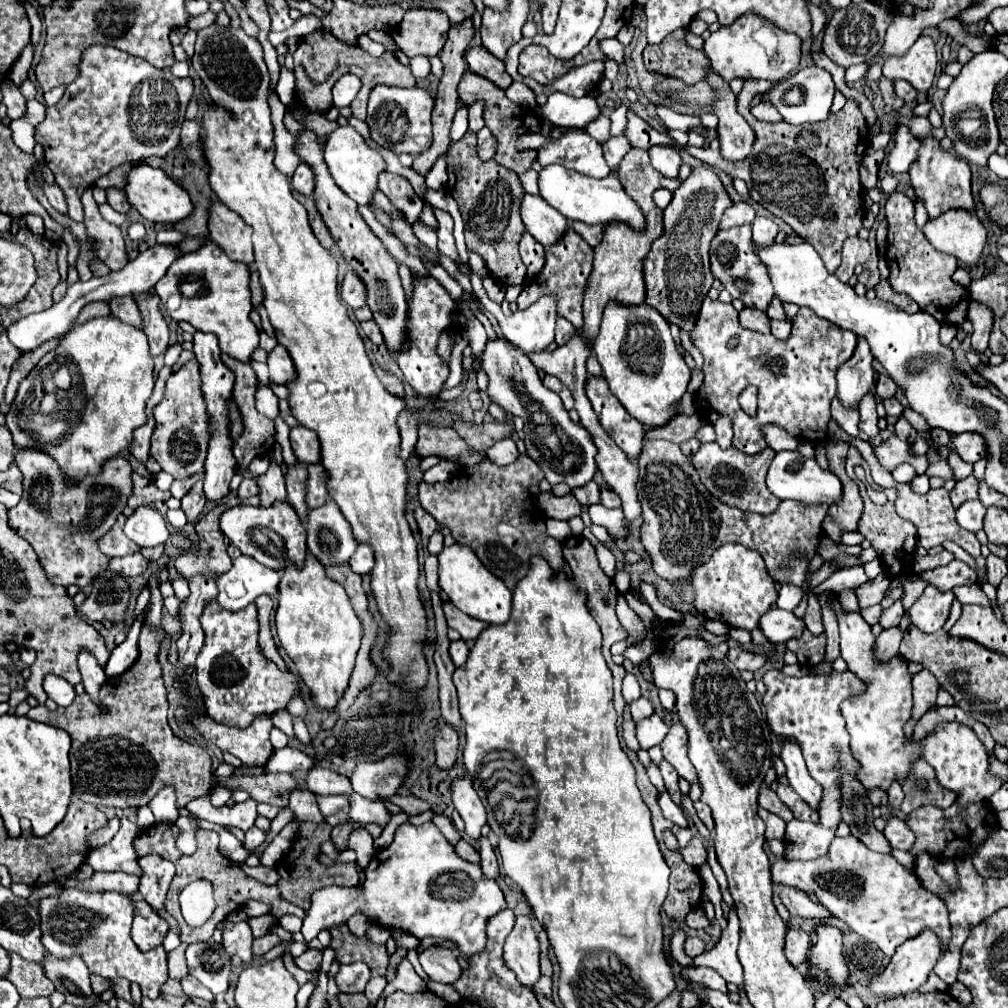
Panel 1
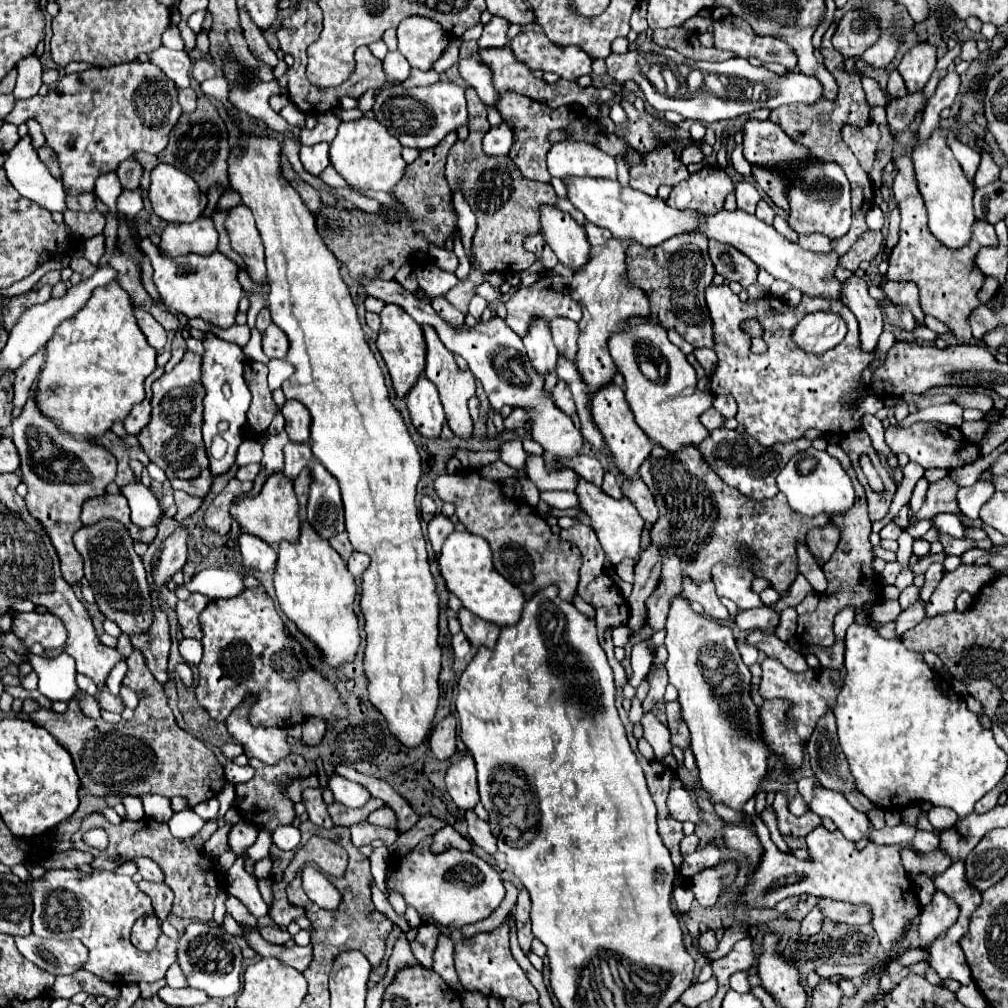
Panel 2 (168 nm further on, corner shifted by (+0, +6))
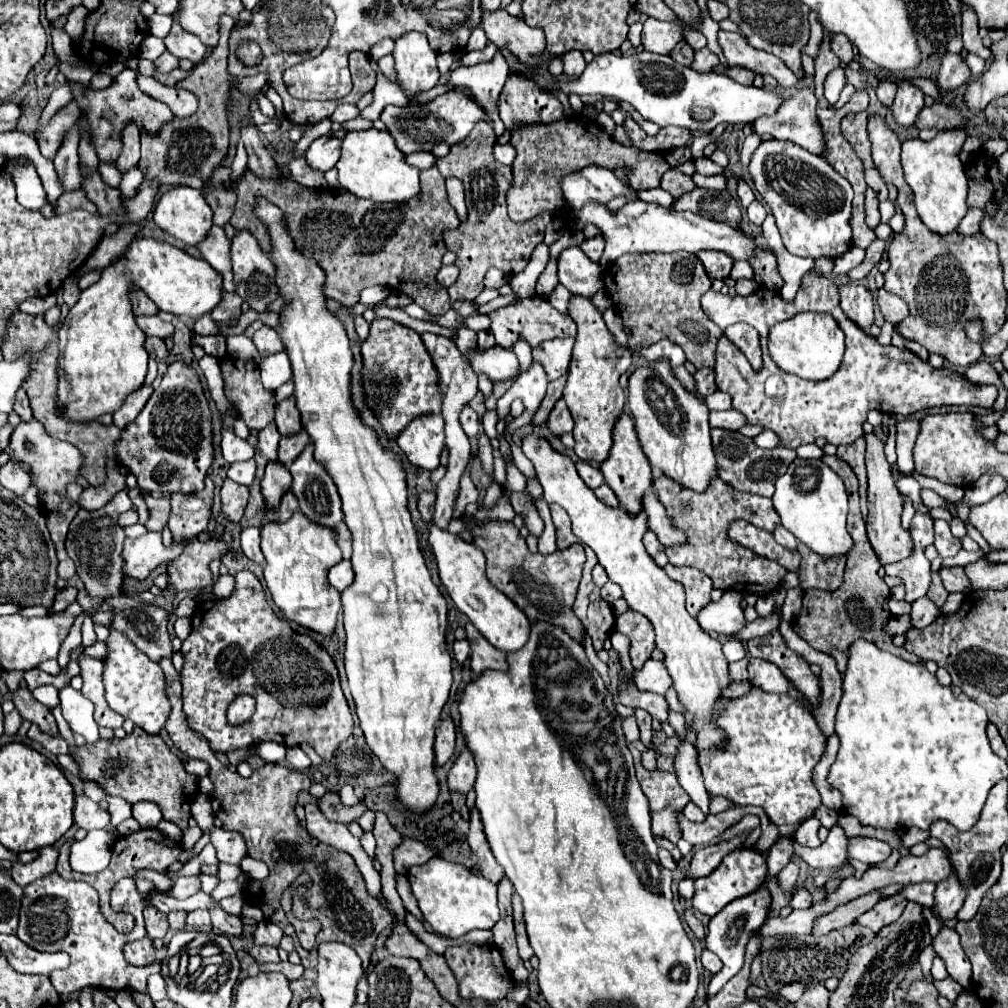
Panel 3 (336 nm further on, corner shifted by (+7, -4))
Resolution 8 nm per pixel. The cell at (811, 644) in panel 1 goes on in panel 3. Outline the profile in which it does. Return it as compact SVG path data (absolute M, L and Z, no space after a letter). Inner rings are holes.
M823 457L823 463L827 463L845 483L849 491L849 519L847 519L847 529L855 541L853 551L847 555L847 567L845 567L845 579L837 591L805 591L803 593L803 607L799 617L793 623L795 633L805 639L813 649L831 655L837 661L839 673L845 673L847 669L847 657L849 657L849 645L857 639L865 639L869 643L875 643L879 649L889 649L889 653L899 655L907 661L921 663L921 659L903 647L893 645L893 635L885 633L885 625L893 617L889 611L889 597L891 589L883 581L883 577L877 573L881 569L881 563L877 555L873 553L867 531L865 531L865 521L859 511L859 495L857 495L857 477L851 471L851 467L841 461L839 457Z

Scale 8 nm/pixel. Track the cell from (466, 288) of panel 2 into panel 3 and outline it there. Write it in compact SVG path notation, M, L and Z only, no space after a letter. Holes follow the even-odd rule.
M479 121L465 141L459 141L451 147L447 157L437 159L439 173L443 177L457 177L465 187L467 201L467 219L457 229L447 229L443 241L449 251L457 253L457 267L461 269L459 279L449 287L451 301L455 299L475 299L483 291L483 277L491 265L499 267L507 275L517 275L529 263L533 249L543 241L545 227L551 221L549 213L541 215L541 221L523 221L513 223L507 215L505 195L513 183L511 167L501 165L493 157L493 145L497 137L493 129Z

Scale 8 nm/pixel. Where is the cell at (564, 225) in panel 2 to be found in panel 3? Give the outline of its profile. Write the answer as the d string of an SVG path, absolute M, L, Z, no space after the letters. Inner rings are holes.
M569 247L559 255L559 283L571 295L593 297L603 289L603 269L593 263L579 247Z

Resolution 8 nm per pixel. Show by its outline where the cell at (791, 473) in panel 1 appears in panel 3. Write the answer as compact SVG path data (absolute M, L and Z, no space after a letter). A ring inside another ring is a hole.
M795 459L787 473L775 483L773 505L781 517L781 523L791 531L803 545L823 559L847 557L853 539L847 533L847 493L841 477L833 473L819 459Z

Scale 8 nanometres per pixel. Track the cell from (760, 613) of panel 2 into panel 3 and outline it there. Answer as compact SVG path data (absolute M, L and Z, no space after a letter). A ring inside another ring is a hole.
M725 591L719 601L709 601L705 609L697 615L697 621L703 631L717 635L733 635L745 625L739 593Z

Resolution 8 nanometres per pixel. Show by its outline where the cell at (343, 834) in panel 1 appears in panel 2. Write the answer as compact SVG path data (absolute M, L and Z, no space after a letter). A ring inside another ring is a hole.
M370 799L370 801L368 801L364 807L360 807L360 809L348 809L348 807L340 805L340 803L332 803L332 805L328 807L328 811L330 811L330 817L332 817L334 825L352 827L352 825L356 825L356 823L366 821L368 815L370 815L372 811L380 809L380 807L384 807L384 803L380 803L380 799Z

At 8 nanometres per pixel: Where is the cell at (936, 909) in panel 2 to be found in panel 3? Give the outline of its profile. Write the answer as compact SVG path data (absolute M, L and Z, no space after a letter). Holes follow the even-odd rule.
M953 865L953 875L949 875L945 881L937 885L935 891L935 915L939 915L941 921L953 919L957 911L961 909L965 901L965 887L961 881L957 881L957 871Z

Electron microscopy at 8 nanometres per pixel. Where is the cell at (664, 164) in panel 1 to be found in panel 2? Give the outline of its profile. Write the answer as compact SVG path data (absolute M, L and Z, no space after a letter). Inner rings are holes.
M686 147L686 149L682 149L682 153L680 153L680 161L682 161L684 165L700 163L700 161L702 161L702 157L704 157L704 153L702 153L702 151L698 151L696 147Z

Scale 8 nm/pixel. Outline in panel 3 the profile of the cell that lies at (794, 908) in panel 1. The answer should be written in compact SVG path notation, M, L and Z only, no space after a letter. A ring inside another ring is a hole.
M903 895L887 897L885 901L877 903L871 911L863 913L863 915L857 919L857 923L865 925L865 927L869 927L869 929L873 929L873 931L877 933L877 931L881 931L885 925L897 921L897 919L901 917L905 905L907 905L907 899L905 899Z

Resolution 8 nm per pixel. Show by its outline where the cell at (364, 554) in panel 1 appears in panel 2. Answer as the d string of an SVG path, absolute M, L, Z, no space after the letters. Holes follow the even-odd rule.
M354 551L346 565L348 565L348 571L350 571L354 577L360 577L360 575L368 569L368 565L370 565L370 557L368 557L368 555L364 555L364 553Z

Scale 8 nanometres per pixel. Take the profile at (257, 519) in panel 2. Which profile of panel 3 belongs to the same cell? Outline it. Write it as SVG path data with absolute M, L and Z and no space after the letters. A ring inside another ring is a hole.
M271 461L265 469L265 475L261 479L261 493L267 501L267 509L275 505L279 505L281 497L285 491L289 491L291 487L291 473L285 465L281 465L279 461Z

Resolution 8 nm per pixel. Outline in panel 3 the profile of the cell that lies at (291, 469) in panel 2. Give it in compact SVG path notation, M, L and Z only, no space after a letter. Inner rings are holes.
M303 429L295 435L281 437L281 441L279 441L279 461L285 467L289 467L295 461L295 457L305 449L307 443L309 443L309 435Z

